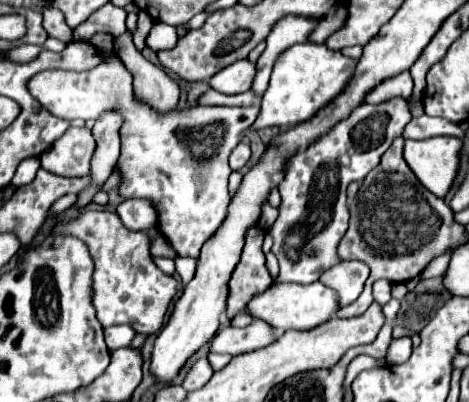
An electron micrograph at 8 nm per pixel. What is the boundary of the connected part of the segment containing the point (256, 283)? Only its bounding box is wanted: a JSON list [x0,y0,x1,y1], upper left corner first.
[227,228,273,318]

